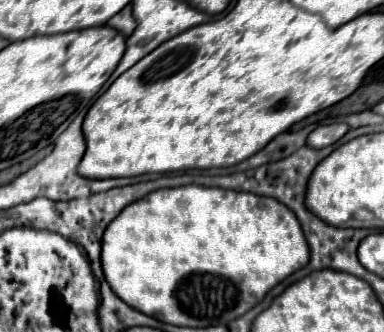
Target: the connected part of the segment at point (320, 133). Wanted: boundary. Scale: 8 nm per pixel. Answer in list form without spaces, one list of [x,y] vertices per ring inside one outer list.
[[[334,123],[334,125],[324,125],[324,127],[316,127],[310,135],[308,135],[308,145],[322,149],[328,145],[334,145],[338,139],[342,139],[348,133],[348,125],[346,123]]]

